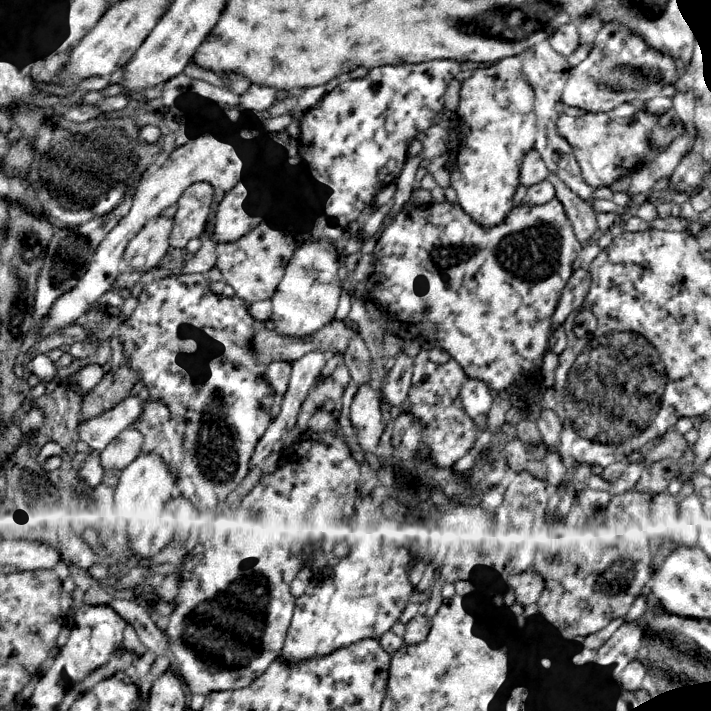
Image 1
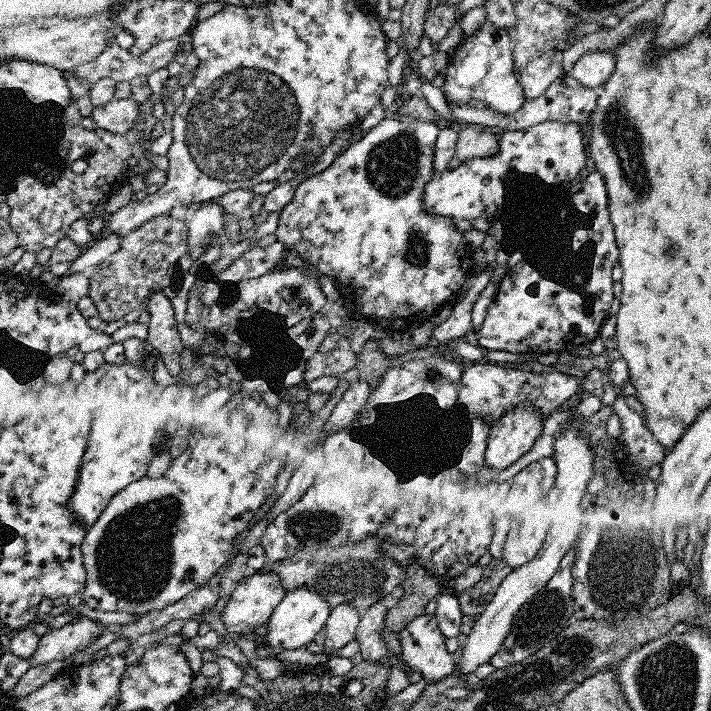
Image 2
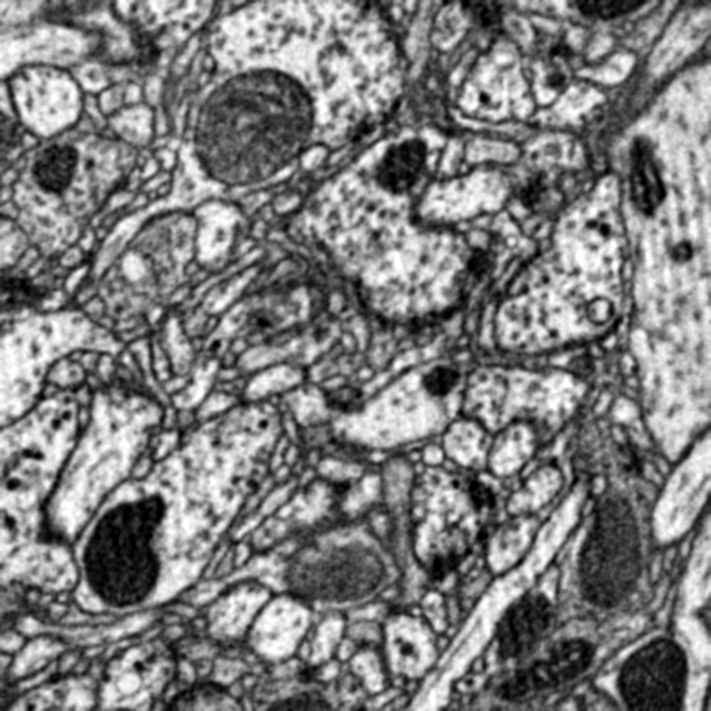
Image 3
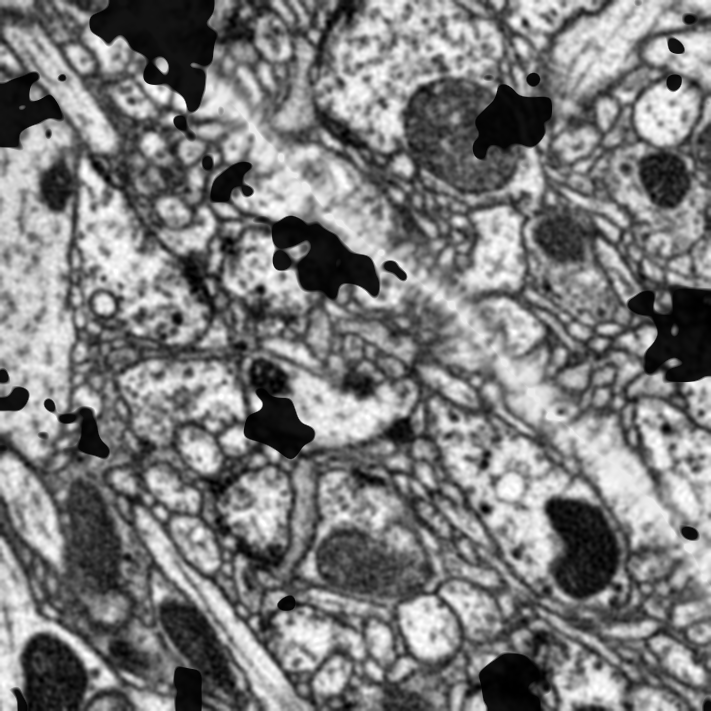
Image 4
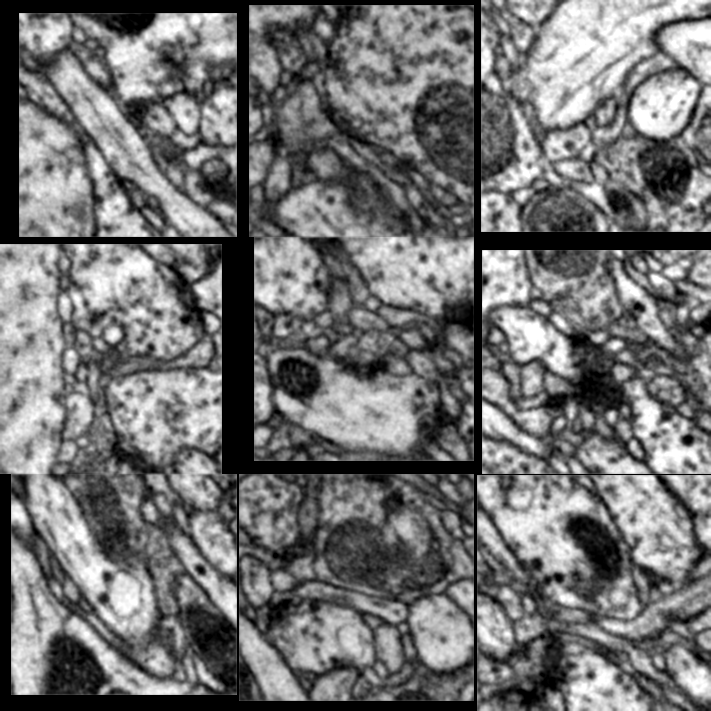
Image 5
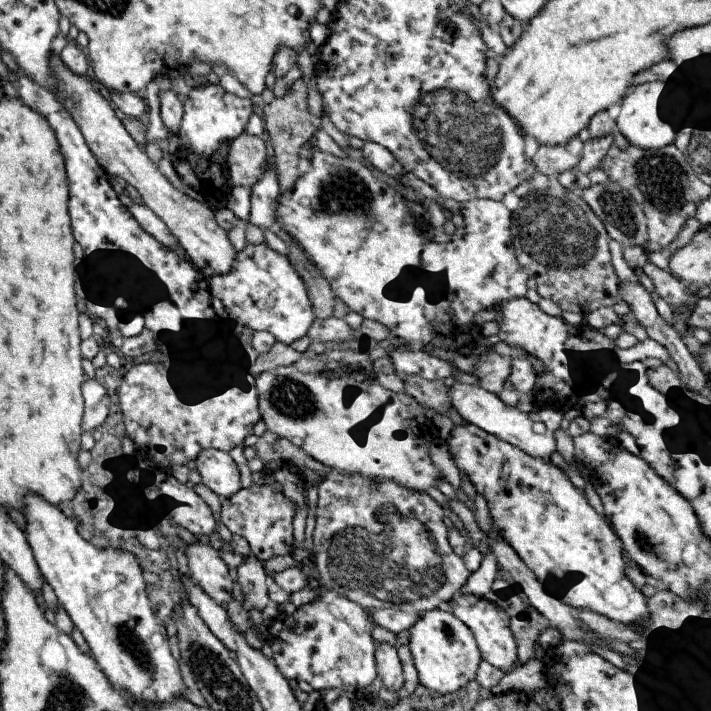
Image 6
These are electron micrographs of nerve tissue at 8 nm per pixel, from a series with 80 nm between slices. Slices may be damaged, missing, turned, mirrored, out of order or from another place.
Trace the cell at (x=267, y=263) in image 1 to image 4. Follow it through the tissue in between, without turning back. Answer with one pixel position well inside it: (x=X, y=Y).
(x=237, y=441)

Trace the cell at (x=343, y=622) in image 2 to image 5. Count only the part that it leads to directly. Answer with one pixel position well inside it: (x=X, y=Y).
(x=387, y=639)

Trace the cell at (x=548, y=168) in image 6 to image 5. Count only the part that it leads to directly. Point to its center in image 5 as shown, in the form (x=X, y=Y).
(x=558, y=145)

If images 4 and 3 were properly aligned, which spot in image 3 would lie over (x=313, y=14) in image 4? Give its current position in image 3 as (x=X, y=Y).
(x=404, y=7)

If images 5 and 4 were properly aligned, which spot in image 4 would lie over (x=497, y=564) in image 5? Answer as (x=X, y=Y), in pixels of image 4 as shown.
(x=488, y=556)

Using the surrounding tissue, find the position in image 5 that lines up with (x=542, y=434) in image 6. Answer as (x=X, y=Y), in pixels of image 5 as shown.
(x=550, y=447)

